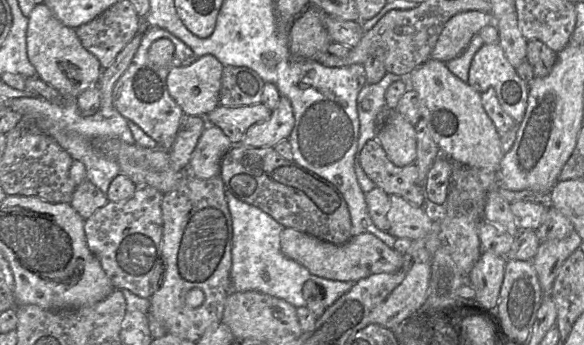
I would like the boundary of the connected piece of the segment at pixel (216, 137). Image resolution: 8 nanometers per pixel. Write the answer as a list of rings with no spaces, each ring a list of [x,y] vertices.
[[[208,124],[197,142],[186,171],[200,179],[219,175],[221,161],[232,146],[219,127]]]

